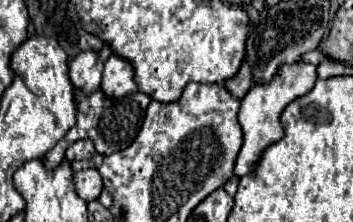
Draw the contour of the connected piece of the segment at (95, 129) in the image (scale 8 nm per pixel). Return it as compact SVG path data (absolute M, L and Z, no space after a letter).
M74 90L74 96L76 96L76 106L78 106L78 122L58 142L58 146L44 156L44 164L48 164L48 168L54 168L56 164L60 164L62 158L64 158L64 150L70 144L74 144L78 140L84 140L84 138L90 138L94 142L94 146L96 146L96 152L102 154L102 156L128 148L134 142L134 138L138 136L138 132L142 128L142 122L144 122L144 116L146 116L146 108L152 102L152 98L148 94L144 94L144 92L132 92L130 96L114 100L110 104L112 112L104 112L108 106L106 106L106 96L102 94L102 90L96 90L94 94L84 94L82 90Z

